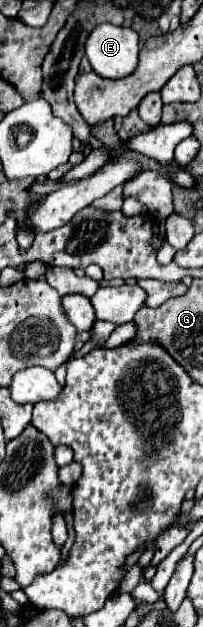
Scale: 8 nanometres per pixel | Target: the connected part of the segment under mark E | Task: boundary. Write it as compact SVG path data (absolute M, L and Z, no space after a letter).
M98 24L86 40L92 70L104 78L124 78L138 64L138 34L126 26Z

